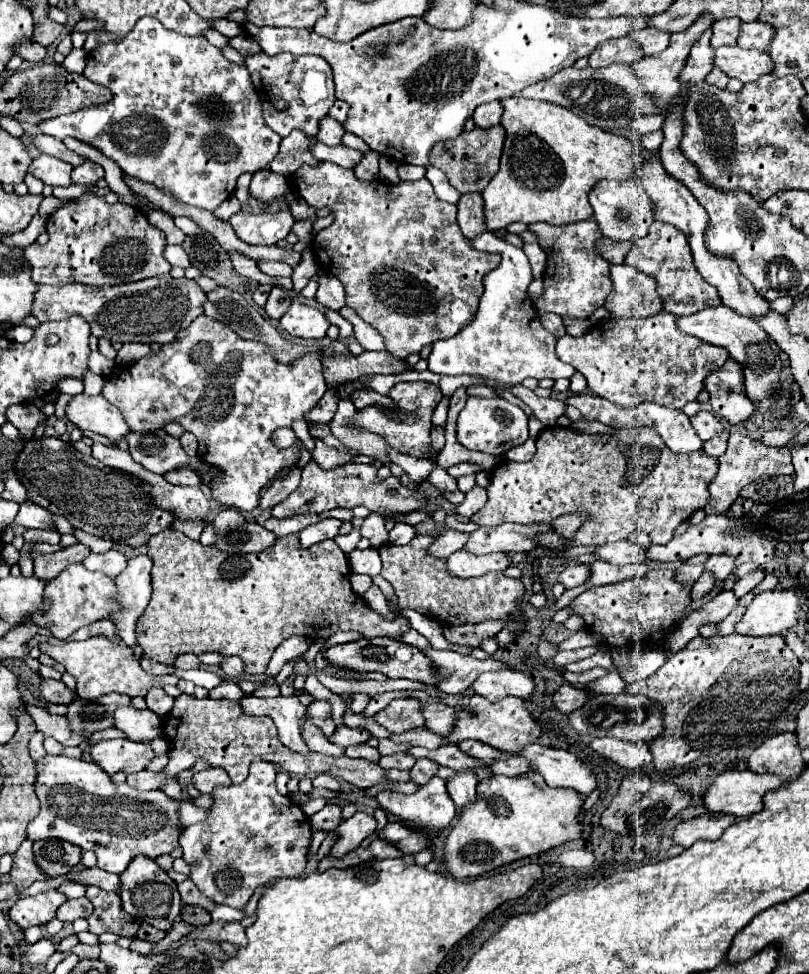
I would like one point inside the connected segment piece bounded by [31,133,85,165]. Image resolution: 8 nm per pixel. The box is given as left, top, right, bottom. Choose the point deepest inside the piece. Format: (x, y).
(45, 144)

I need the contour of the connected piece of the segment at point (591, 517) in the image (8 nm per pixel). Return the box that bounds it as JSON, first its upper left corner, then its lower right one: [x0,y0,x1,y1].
[471,427,717,549]

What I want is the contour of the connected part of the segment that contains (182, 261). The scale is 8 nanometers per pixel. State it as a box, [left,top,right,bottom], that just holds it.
[165,245,189,267]

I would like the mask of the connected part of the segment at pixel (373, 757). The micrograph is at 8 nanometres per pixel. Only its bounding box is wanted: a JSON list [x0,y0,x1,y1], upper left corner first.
[345,745,379,763]

